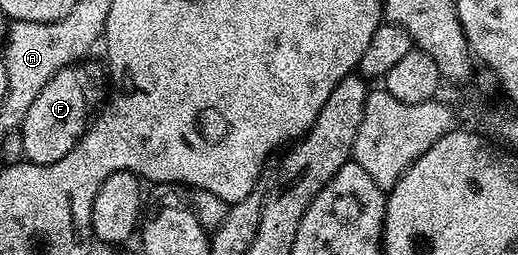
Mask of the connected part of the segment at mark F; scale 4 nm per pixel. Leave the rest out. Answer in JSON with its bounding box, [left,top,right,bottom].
[22,66,87,164]

